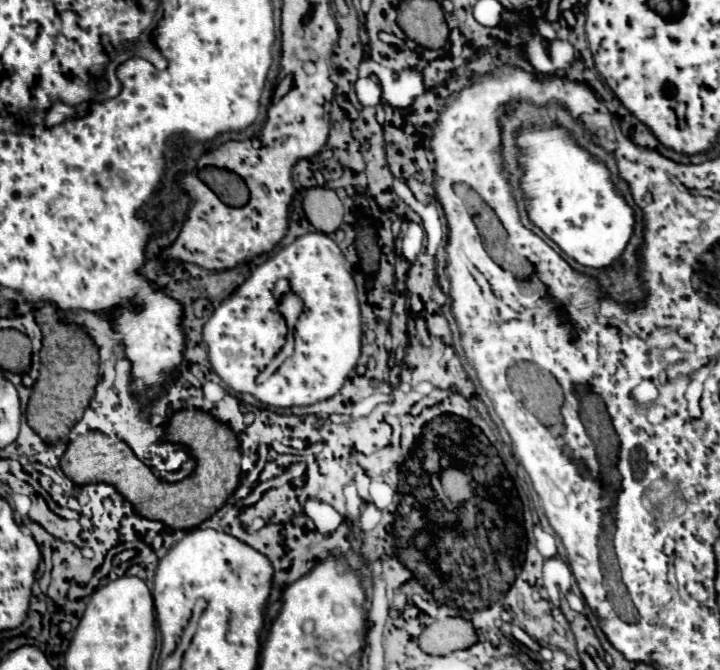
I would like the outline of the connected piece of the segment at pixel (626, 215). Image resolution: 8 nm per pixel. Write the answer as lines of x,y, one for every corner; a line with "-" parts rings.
522,130
518,136
518,148
520,148
520,162
524,164
524,198
528,200
528,214
530,220
544,230
568,256
572,256
576,262
584,266
610,266
620,252
624,250
632,226
634,226
634,210
624,202
620,194
616,194
608,168
592,158
586,150
578,148
576,142
568,136
566,130

